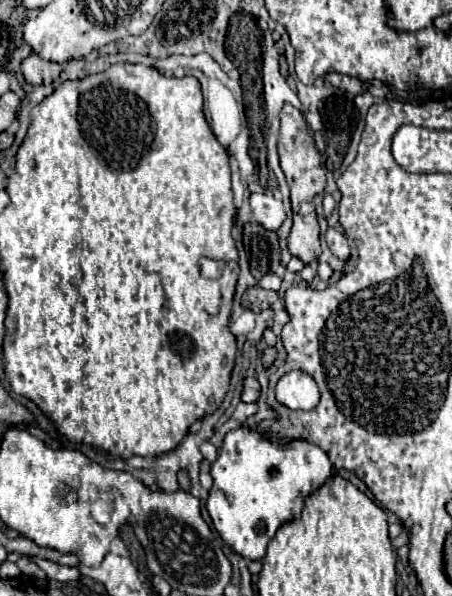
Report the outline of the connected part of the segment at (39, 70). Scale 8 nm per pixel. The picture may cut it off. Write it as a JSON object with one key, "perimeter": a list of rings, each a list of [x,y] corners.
{"perimeter":[[[30,54],[24,62],[22,62],[22,74],[24,80],[32,86],[40,86],[40,84],[52,84],[58,76],[60,76],[62,66],[56,62],[46,62],[42,60],[38,54]]]}

